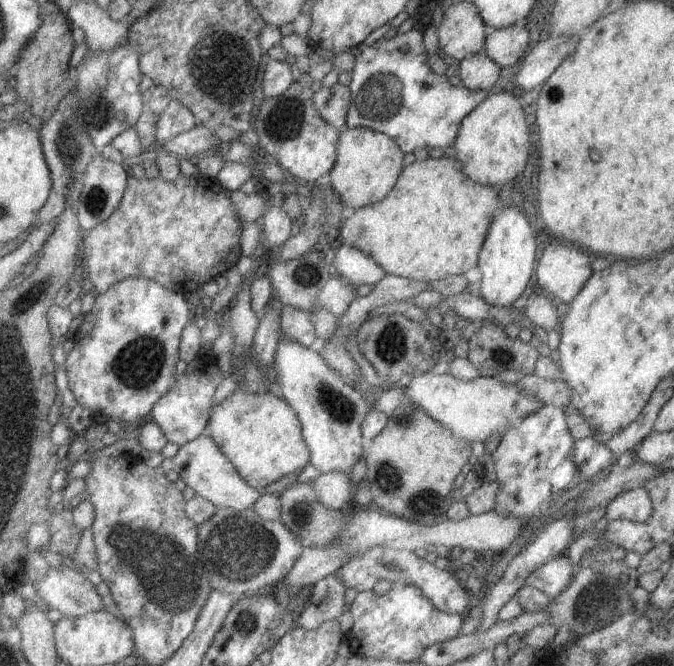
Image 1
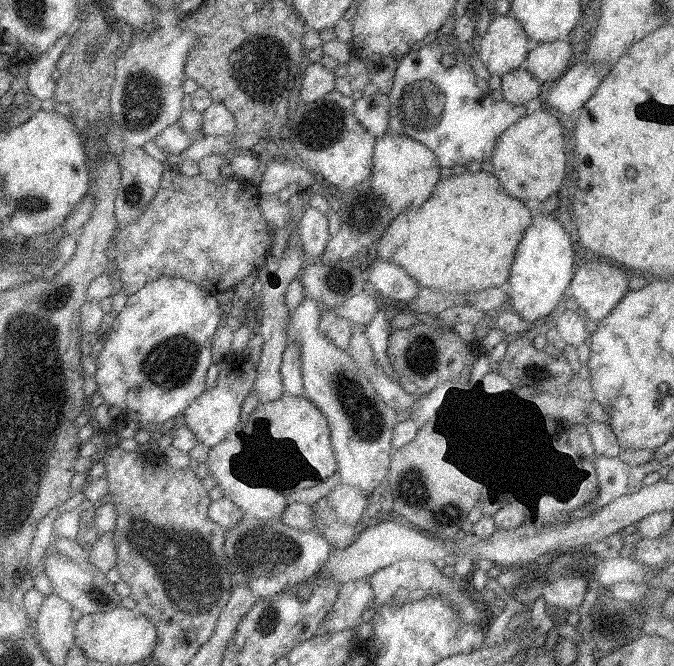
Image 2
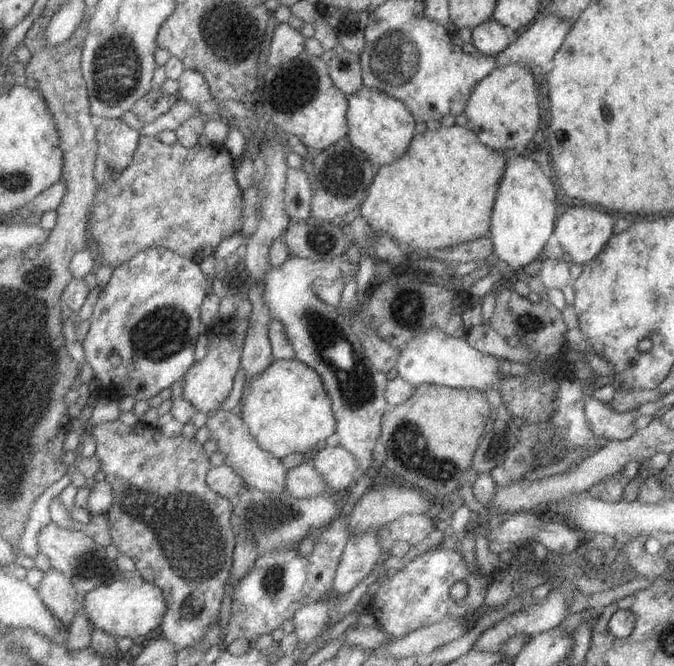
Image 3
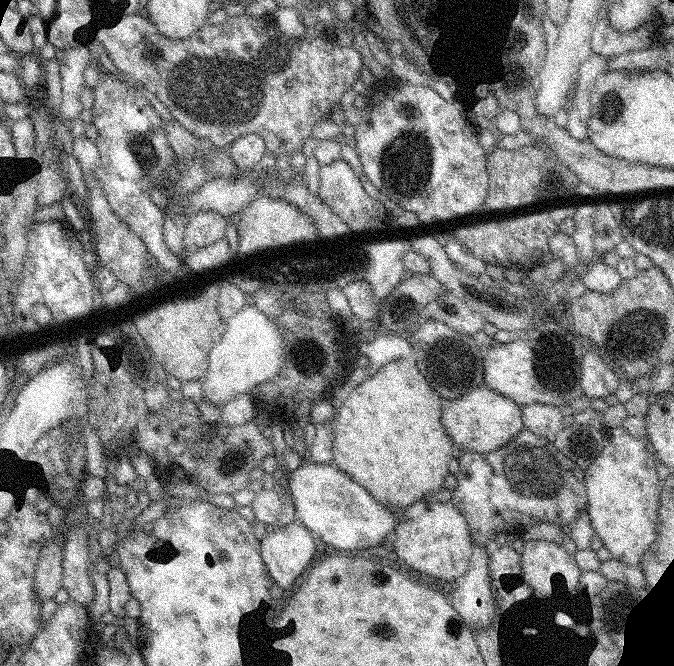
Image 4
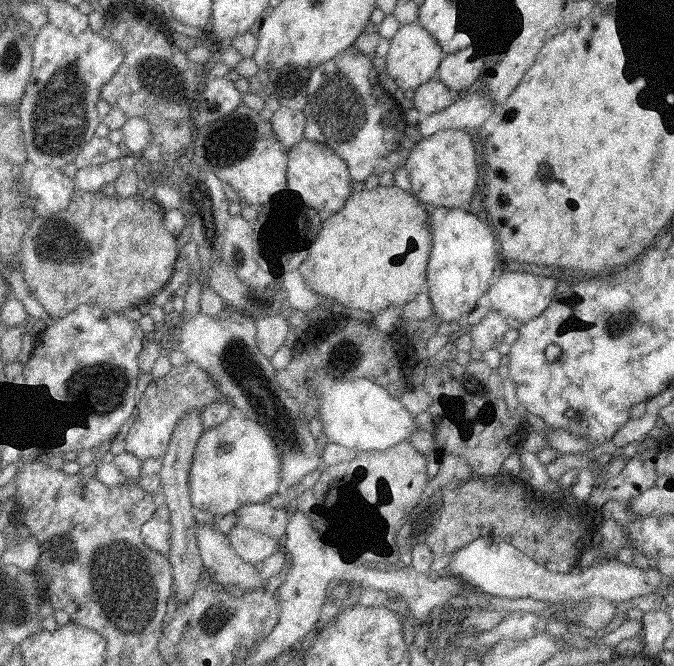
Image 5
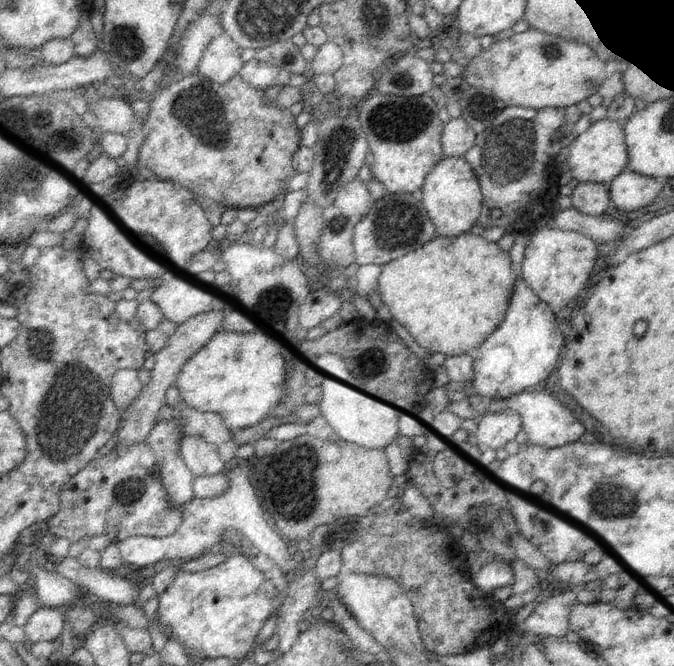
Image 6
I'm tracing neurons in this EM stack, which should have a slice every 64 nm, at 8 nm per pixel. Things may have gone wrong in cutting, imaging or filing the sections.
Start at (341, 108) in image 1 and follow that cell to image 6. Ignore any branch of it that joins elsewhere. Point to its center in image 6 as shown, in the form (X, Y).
(458, 139)

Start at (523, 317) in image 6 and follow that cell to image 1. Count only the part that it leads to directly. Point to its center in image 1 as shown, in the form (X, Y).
(506, 263)

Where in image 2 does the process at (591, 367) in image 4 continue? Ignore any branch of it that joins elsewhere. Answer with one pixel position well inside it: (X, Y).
(320, 82)

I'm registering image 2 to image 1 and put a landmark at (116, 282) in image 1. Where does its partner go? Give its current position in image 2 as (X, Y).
(151, 281)

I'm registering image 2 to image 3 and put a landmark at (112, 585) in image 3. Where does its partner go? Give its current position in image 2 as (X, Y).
(109, 612)

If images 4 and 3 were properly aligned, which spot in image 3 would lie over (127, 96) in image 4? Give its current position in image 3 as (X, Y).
(239, 608)

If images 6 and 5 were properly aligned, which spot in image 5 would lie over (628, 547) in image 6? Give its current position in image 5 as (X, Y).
(659, 351)

